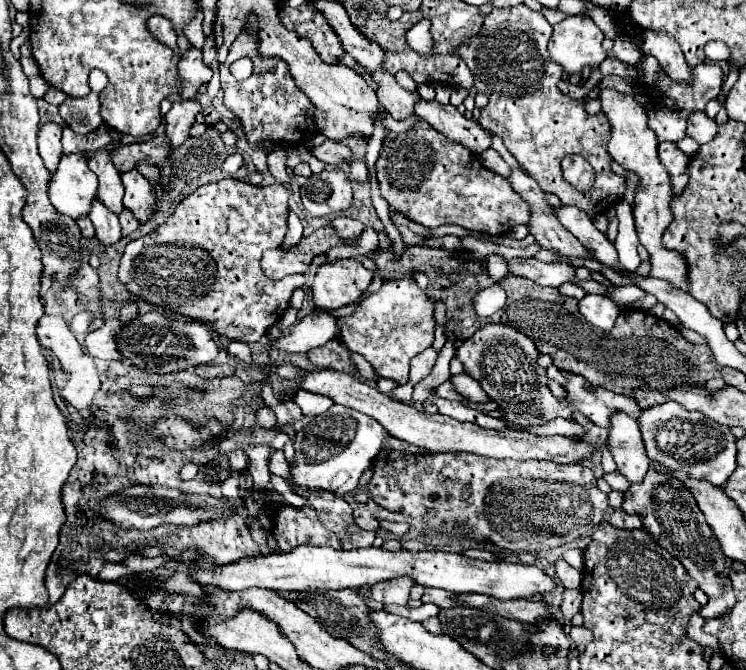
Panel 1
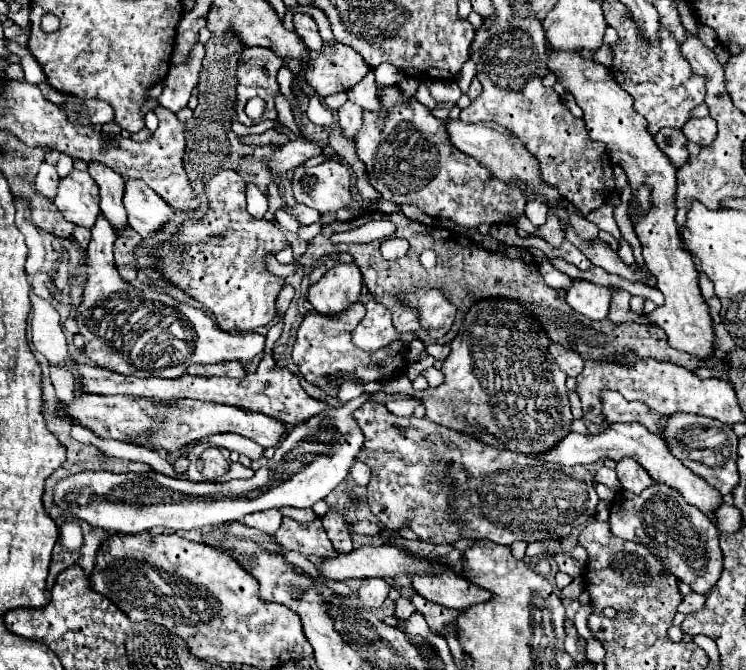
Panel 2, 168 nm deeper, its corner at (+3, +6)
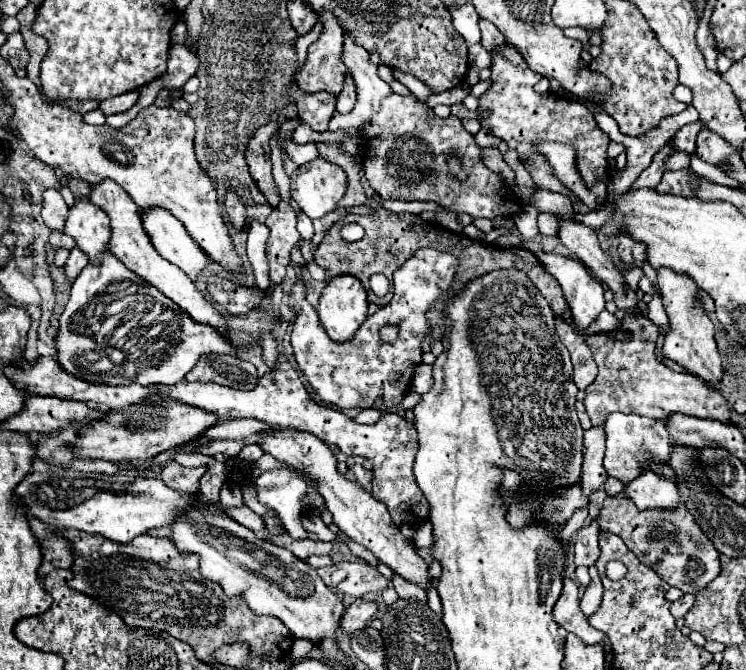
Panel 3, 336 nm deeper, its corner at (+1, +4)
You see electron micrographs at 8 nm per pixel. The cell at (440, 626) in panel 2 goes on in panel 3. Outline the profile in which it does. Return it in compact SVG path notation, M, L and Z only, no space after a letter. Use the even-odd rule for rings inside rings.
M394 573L394 577L392 577L392 585L394 585L398 597L402 597L402 599L420 599L420 601L426 601L424 589L414 585L414 583L410 583L410 581L406 581L406 579L402 579L398 573Z

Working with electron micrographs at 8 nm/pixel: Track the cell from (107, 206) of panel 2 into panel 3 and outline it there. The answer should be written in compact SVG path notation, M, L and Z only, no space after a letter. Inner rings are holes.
M106 179L100 185L92 187L92 195L90 201L100 207L102 211L106 211L106 215L110 217L112 223L112 239L110 239L110 251L136 275L140 275L144 281L148 281L150 285L154 285L158 291L162 291L166 297L170 297L182 311L186 311L190 315L190 319L202 323L202 325L210 325L214 327L222 337L228 337L230 329L228 329L228 321L226 317L196 289L196 285L186 277L186 273L182 273L176 265L172 265L170 261L166 261L164 257L158 255L158 251L154 249L154 245L150 243L150 237L146 235L144 227L142 227L142 219L140 219L140 211L136 207L136 203L130 199L130 195L126 195L126 191L122 191L122 187L118 187L118 183Z

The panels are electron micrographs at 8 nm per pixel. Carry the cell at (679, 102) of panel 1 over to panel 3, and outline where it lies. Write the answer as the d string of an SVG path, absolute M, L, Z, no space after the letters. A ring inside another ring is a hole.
M608 11L600 33L600 55L590 61L590 69L610 79L614 91L610 91L610 95L598 95L598 103L602 103L604 111L618 121L624 135L642 135L656 127L660 119L686 109L686 105L672 95L678 85L678 63L658 43L640 11Z

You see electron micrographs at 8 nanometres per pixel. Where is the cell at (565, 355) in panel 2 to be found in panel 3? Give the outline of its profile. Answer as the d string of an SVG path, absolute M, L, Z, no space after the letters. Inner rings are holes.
M556 315L556 331L572 355L576 387L586 389L596 379L596 371L598 371L592 351L588 349L584 337L580 333L576 333L576 329L572 325L568 325L560 315Z

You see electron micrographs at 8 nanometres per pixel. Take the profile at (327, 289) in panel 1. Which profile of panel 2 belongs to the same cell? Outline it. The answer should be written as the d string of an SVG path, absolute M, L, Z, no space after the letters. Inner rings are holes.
M336 263L320 281L310 285L308 301L322 315L336 315L358 301L362 291L362 273L356 263Z

